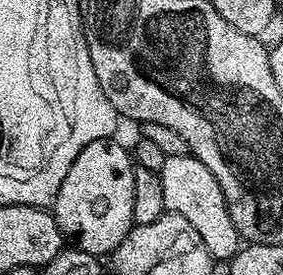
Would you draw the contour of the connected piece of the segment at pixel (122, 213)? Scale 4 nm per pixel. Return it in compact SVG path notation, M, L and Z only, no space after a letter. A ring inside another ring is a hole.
M116 138L91 141L71 161L71 169L67 169L67 177L63 177L51 208L62 236L72 246L83 249L83 253L98 257L112 256L119 241L135 226L135 160L130 148L117 142Z

